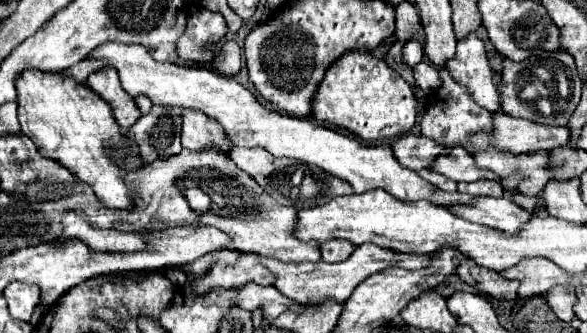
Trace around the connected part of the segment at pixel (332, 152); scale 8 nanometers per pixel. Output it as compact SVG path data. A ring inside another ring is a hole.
M105 42L103 46L97 46L89 56L87 60L101 60L105 62L107 66L113 66L117 72L119 72L119 80L121 80L121 86L125 92L129 92L131 96L147 96L153 104L157 106L171 106L171 108L195 108L195 110L201 110L205 112L207 116L215 118L223 130L225 130L225 136L229 138L229 142L233 146L245 146L245 148L253 148L253 146L261 146L265 150L269 150L271 154L275 156L289 156L289 158L297 158L297 160L303 160L307 164L315 164L319 166L321 170L325 170L327 174L335 176L335 178L343 178L343 182L351 184L353 188L353 194L363 194L367 190L375 190L375 188L381 188L381 190L387 190L393 198L401 200L401 202L417 202L417 200L427 200L427 202L435 202L435 204L441 204L441 206L451 206L451 204L471 204L475 200L473 194L461 194L461 192L443 192L439 190L437 186L431 186L427 180L419 178L419 174L415 170L407 170L405 166L401 166L397 162L397 158L393 156L393 150L389 144L361 144L359 140L355 138L349 138L349 136L343 136L335 130L329 130L325 126L319 126L319 124L313 124L309 118L293 118L293 116L287 116L287 114L281 114L281 112L275 112L275 110L269 110L265 106L261 106L257 102L257 98L247 90L243 88L239 82L231 80L231 78L225 78L225 76L219 76L217 72L213 70L207 70L207 68L195 68L195 66L177 66L177 64L161 64L161 62L155 62L151 58L151 54L147 52L147 48L139 46L139 44L121 44L121 42Z

